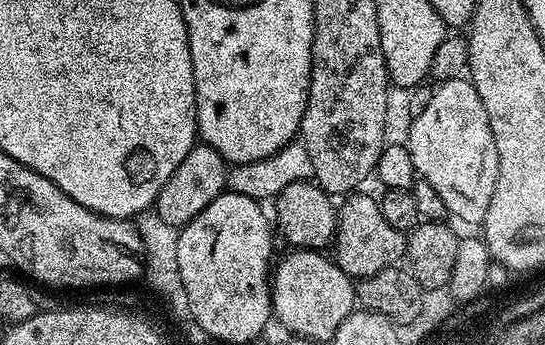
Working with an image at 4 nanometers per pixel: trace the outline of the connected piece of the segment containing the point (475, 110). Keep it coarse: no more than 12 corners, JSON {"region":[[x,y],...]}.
{"region":[[472,81],[440,83],[408,124],[420,181],[484,223],[499,152]]}

